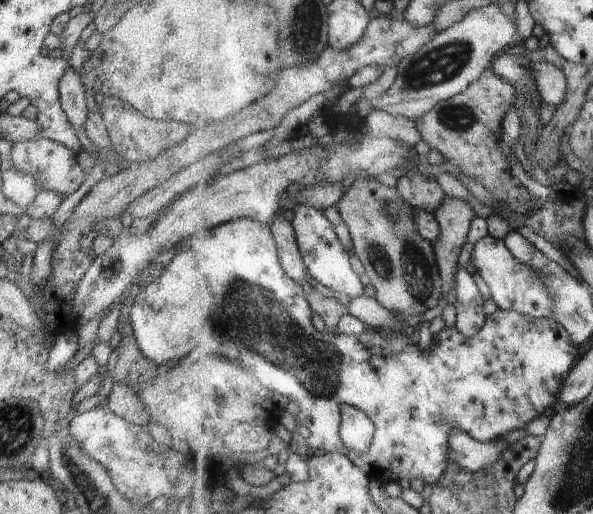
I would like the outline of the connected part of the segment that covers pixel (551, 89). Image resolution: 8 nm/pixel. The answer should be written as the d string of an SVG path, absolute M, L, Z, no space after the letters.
M540 62L529 67L534 81L537 81L539 93L553 106L560 106L566 99L566 70L550 62Z

